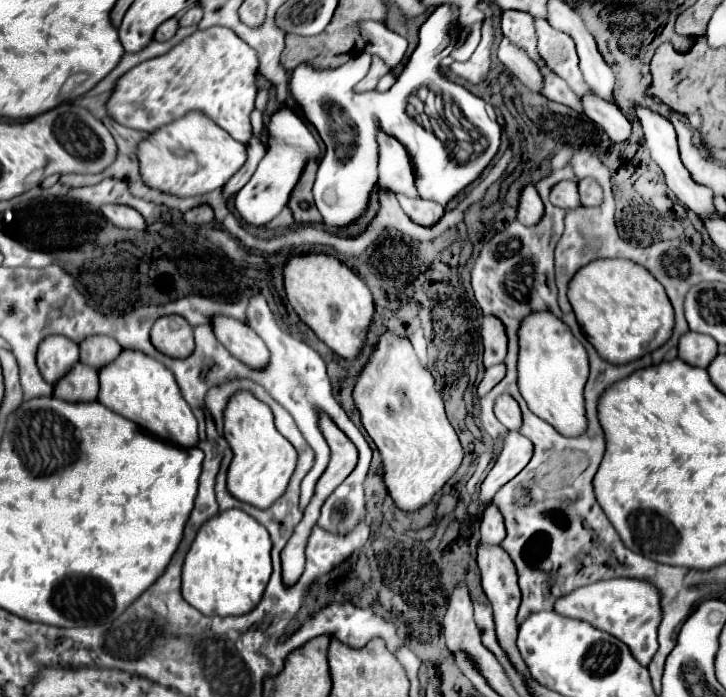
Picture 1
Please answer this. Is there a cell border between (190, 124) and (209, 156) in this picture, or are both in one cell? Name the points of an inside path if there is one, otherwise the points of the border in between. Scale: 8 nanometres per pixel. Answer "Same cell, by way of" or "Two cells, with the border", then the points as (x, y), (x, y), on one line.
Same cell, by way of (193, 141)

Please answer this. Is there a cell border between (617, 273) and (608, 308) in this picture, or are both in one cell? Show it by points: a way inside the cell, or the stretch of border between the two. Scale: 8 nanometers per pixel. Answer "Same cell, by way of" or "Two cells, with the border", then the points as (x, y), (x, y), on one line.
Same cell, by way of (617, 305)

